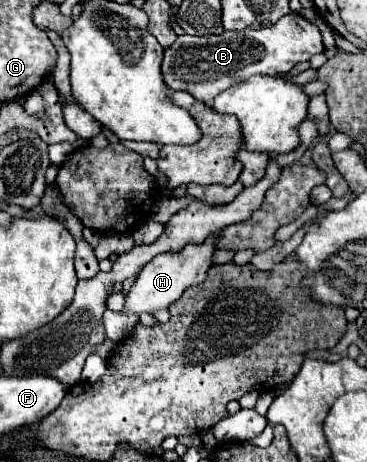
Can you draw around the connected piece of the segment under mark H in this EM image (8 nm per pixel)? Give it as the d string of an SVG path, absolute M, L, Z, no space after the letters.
M212 233L212 237L208 237L208 241L204 245L188 245L180 253L162 253L160 257L150 261L142 269L132 291L128 293L126 305L122 311L130 311L130 313L140 315L140 313L152 313L156 309L166 309L188 287L200 285L200 281L206 279L206 273L214 263L212 259L214 259L214 251L216 251L216 237L220 237L220 233Z

